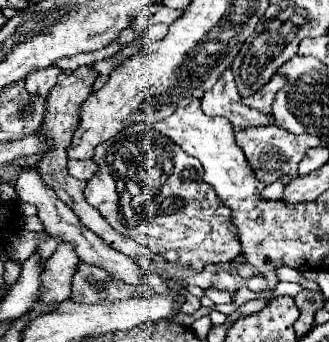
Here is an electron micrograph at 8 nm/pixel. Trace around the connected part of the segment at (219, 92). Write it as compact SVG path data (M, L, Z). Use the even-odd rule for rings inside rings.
M226 70L224 76L216 82L216 86L204 94L202 110L206 116L222 116L230 120L230 124L238 130L250 126L270 126L276 124L272 114L262 114L260 110L248 108L242 104L242 96L236 90L232 70Z

